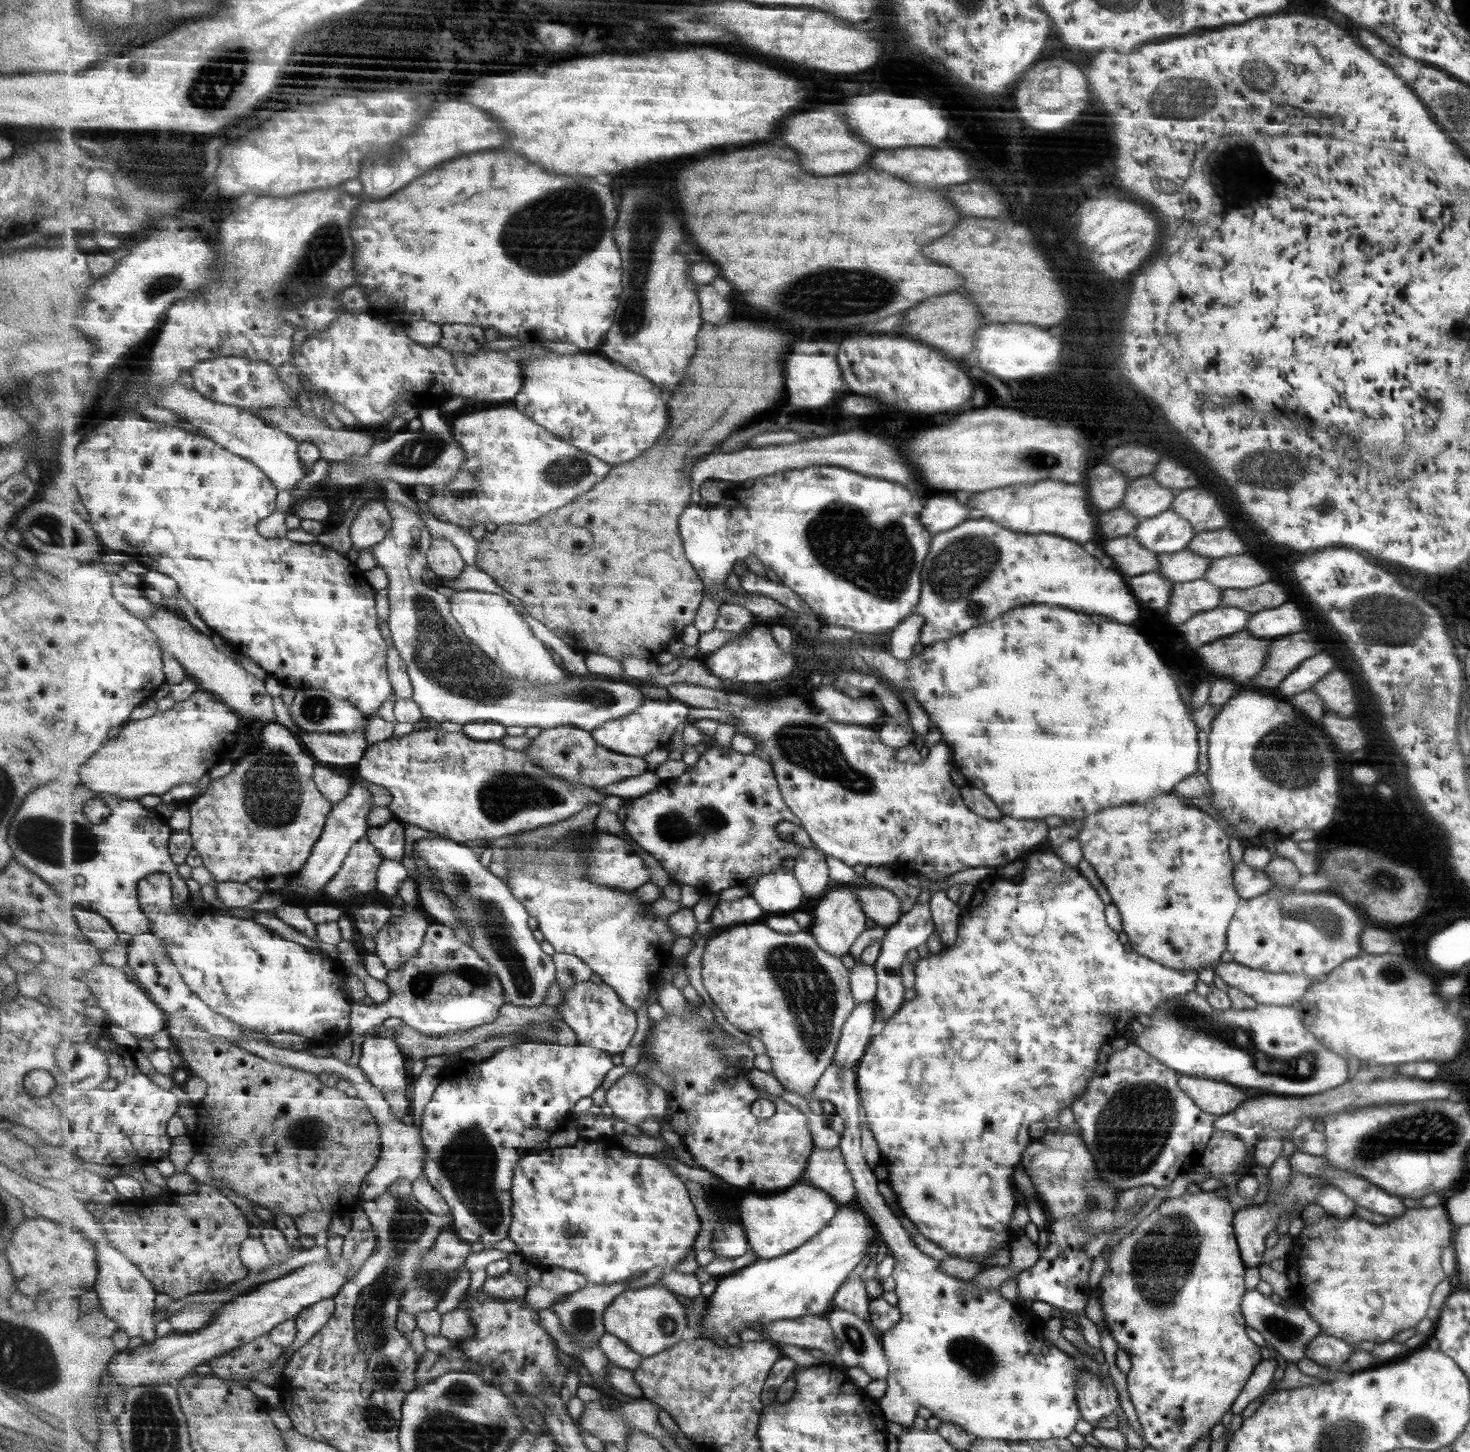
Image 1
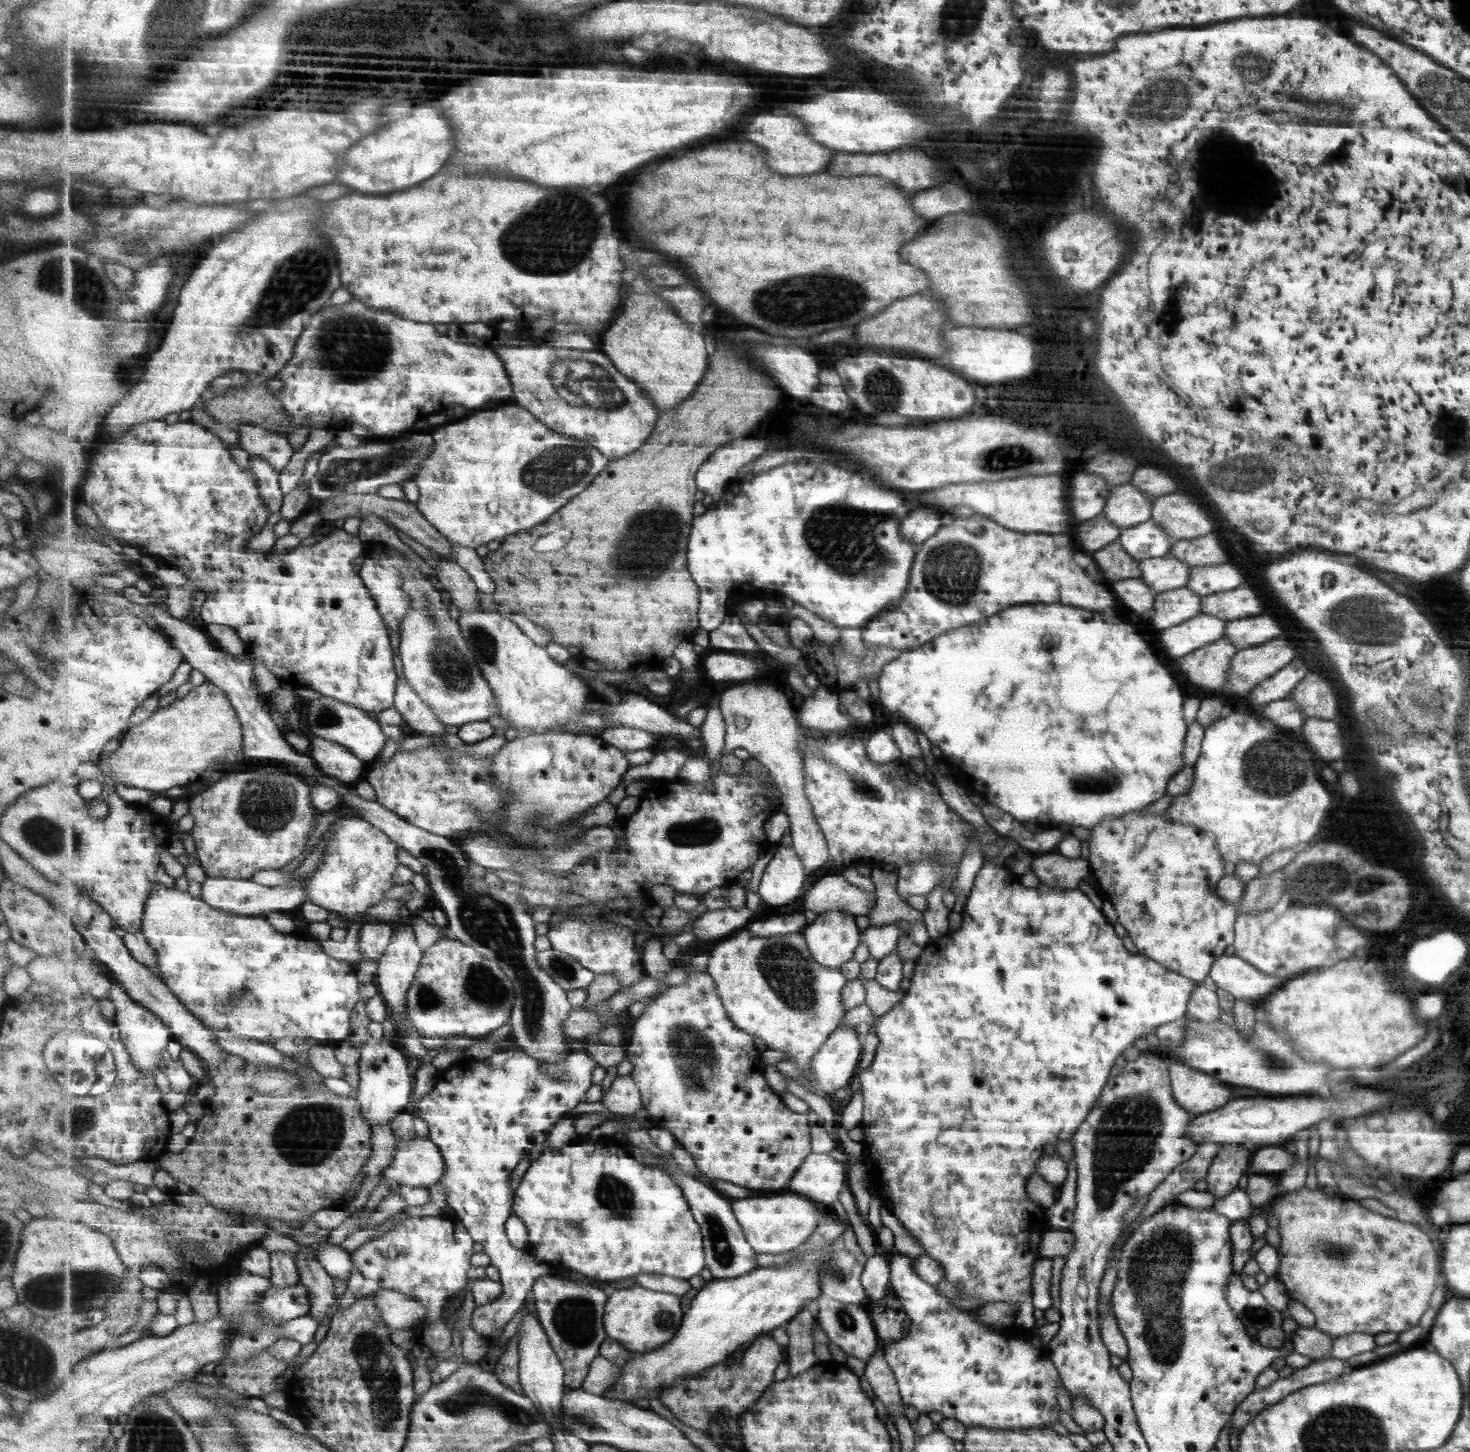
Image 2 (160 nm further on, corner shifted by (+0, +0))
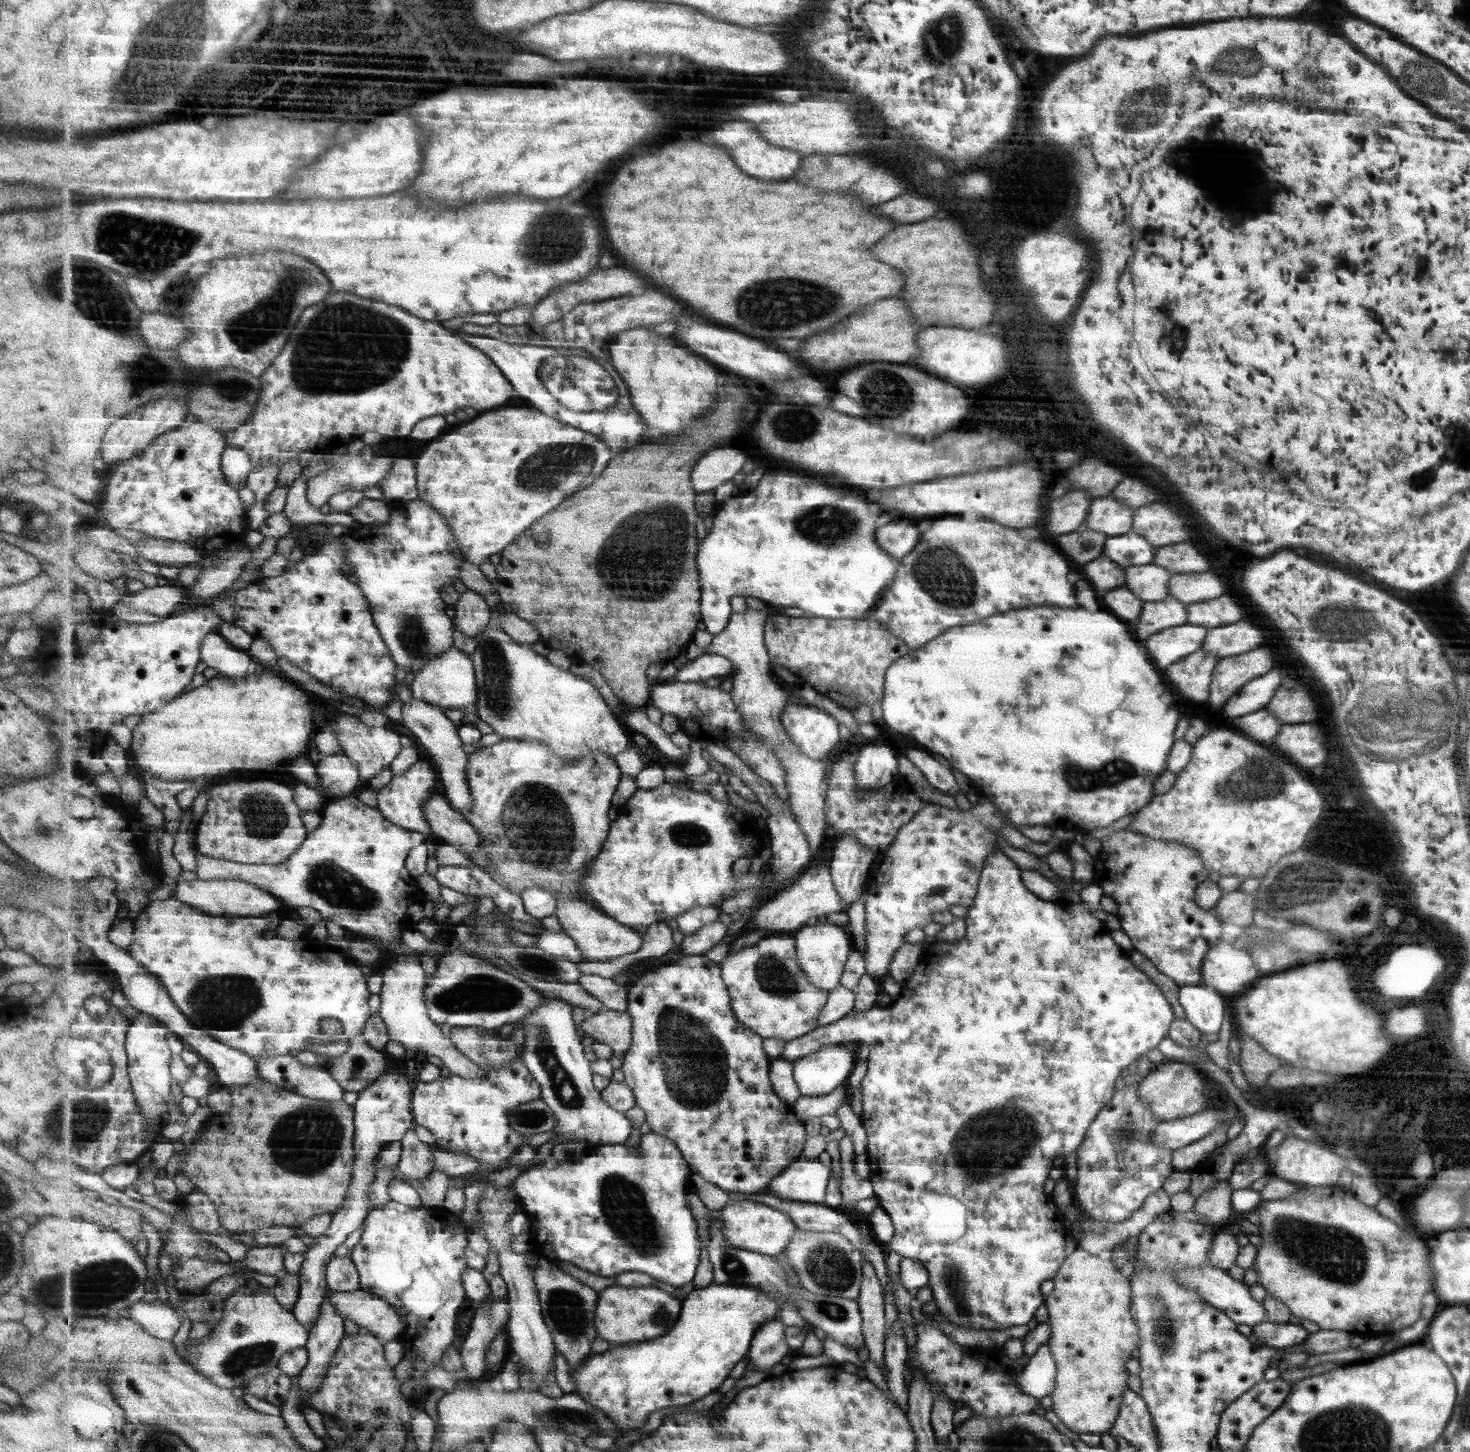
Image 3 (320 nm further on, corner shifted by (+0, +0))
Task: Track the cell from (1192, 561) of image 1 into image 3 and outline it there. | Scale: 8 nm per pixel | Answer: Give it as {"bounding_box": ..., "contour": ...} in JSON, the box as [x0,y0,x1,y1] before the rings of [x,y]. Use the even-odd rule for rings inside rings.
{"bounding_box":[1124,564,1171,602],"contour":[[[1144,564],[1125,569],[1124,584],[1141,602],[1159,602],[1165,600],[1167,579],[1171,577],[1165,568],[1158,565]]]}

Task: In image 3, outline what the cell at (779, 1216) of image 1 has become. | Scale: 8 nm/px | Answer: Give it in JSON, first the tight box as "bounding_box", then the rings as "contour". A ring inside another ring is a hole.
{"bounding_box":[721,1200,797,1258],"contour":[[[751,1200],[735,1201],[721,1210],[724,1237],[729,1245],[776,1258],[789,1246],[797,1225],[784,1212]]]}

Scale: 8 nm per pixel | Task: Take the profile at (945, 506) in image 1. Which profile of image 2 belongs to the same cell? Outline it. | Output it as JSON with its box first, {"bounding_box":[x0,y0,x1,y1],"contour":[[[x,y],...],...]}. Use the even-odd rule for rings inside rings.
{"bounding_box":[898,508,941,548],"contour":[[[938,508],[913,510],[911,516],[907,516],[907,520],[903,520],[903,524],[898,524],[898,536],[910,540],[912,546],[918,548],[941,526],[939,516],[941,514],[939,514]]]}

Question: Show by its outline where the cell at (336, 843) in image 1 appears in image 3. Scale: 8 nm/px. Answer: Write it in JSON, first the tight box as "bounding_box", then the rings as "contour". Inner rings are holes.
{"bounding_box":[172,878,285,916],"contour":[[[180,878],[177,881],[172,897],[190,904],[203,912],[213,916],[263,916],[264,914],[278,911],[285,904],[270,892],[265,892],[258,886],[239,880],[200,880],[192,881]]]}

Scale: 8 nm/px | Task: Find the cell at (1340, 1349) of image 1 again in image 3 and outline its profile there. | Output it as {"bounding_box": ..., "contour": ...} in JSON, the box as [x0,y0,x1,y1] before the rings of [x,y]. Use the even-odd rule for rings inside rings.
{"bounding_box":[1250,1320,1309,1350],"contour":[[[1268,1320],[1250,1327],[1252,1338],[1260,1342],[1260,1346],[1266,1346],[1273,1350],[1295,1346],[1309,1335],[1303,1327],[1292,1323],[1272,1323]]]}

